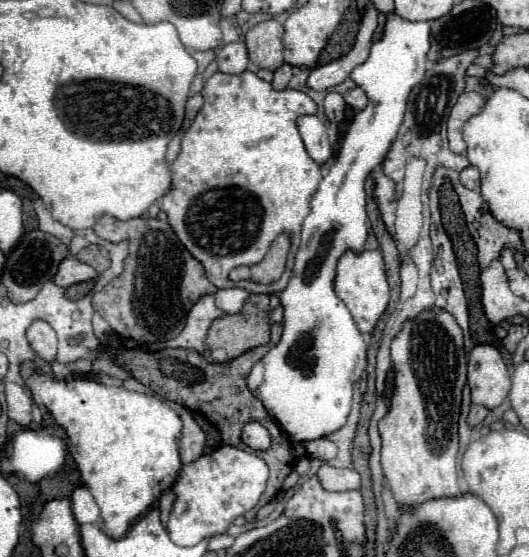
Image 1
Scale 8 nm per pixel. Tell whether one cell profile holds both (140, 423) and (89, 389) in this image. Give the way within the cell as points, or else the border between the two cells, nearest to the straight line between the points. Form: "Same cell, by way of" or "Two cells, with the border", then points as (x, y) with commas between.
Same cell, by way of (121, 423)

